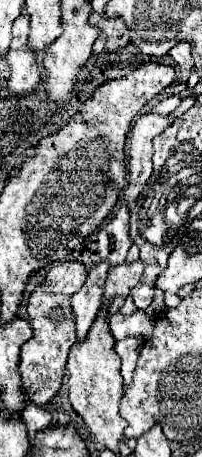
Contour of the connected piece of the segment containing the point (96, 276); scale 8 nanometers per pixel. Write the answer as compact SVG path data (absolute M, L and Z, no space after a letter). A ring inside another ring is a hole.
M106 261L92 267L88 271L88 279L82 285L82 289L72 295L72 309L74 309L76 325L78 325L76 327L78 341L84 341L92 323L96 321L96 315L98 315L100 305L102 305L100 299L102 299L102 293L104 293L104 281L106 281L108 269L110 269L110 265Z

